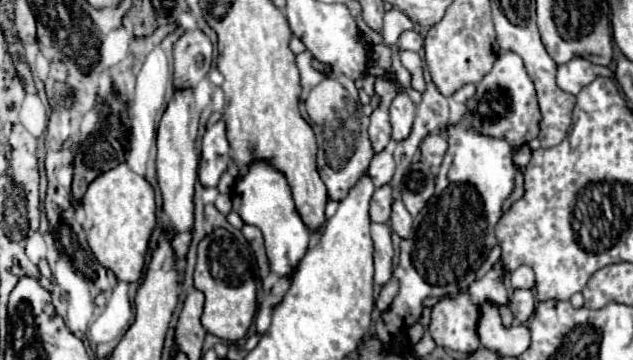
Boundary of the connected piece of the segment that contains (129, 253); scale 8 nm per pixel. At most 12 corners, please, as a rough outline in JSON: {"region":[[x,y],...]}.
{"region":[[126,164],[84,194],[88,246],[122,282],[142,278],[152,186]]}

